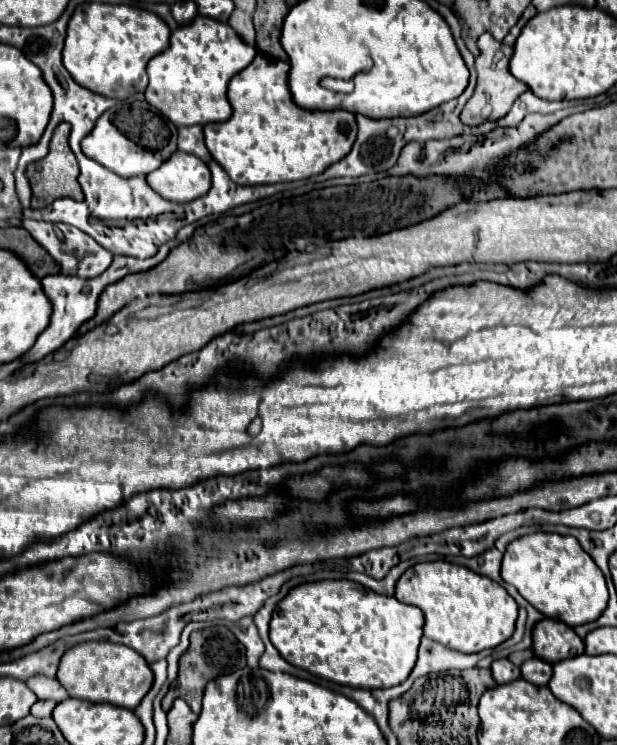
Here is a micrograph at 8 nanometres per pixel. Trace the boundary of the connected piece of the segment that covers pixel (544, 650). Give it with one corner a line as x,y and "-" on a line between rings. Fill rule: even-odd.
543,618
533,628
533,652
537,658
555,664
583,654
583,640
575,630
559,620

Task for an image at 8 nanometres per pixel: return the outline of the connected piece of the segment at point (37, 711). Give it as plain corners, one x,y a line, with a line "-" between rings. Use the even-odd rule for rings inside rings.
37,700
37,704
31,708
31,714
39,716
39,718
47,718
47,716
51,716
55,704
57,702
53,702
53,700

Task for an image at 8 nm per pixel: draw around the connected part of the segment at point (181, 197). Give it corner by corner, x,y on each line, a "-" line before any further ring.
177,150
163,168
151,172
147,182
159,196
175,202
191,202
199,196
205,196
211,188
211,172
203,160
187,152

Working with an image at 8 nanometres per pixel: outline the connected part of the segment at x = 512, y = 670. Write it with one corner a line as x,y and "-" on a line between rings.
507,658
503,660
495,660
491,664
491,672
493,672
493,678
497,680
497,684
503,684
503,682
511,682
515,678
519,678
519,668
515,664
511,664

